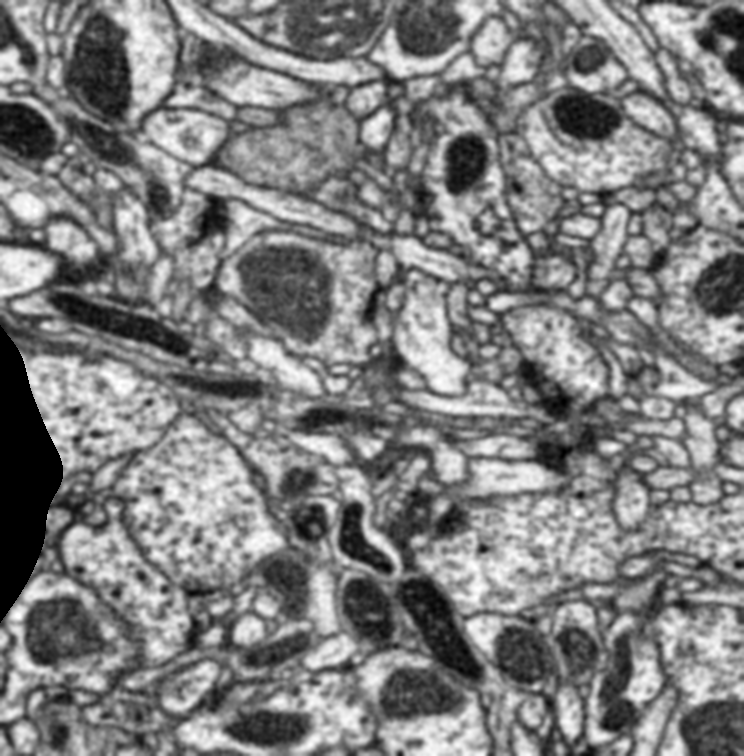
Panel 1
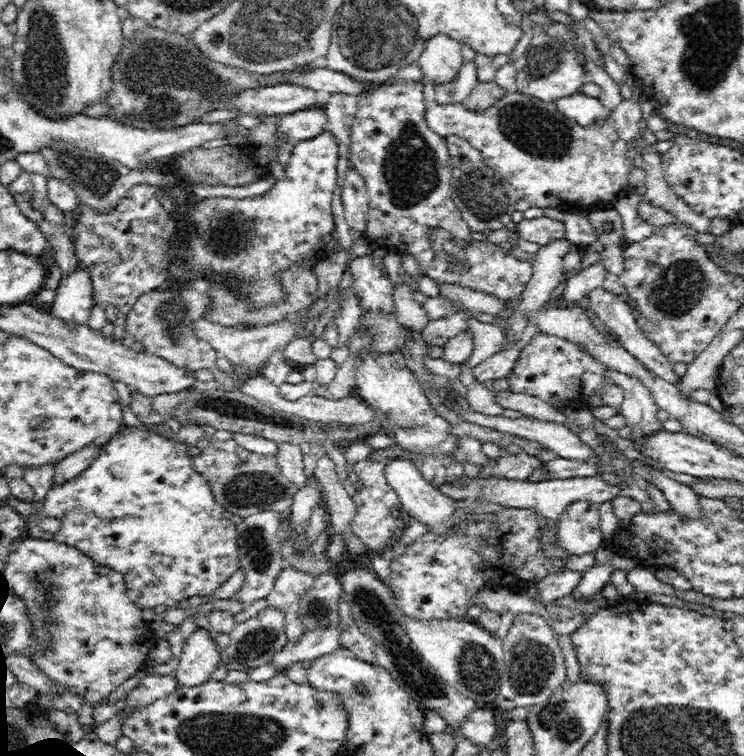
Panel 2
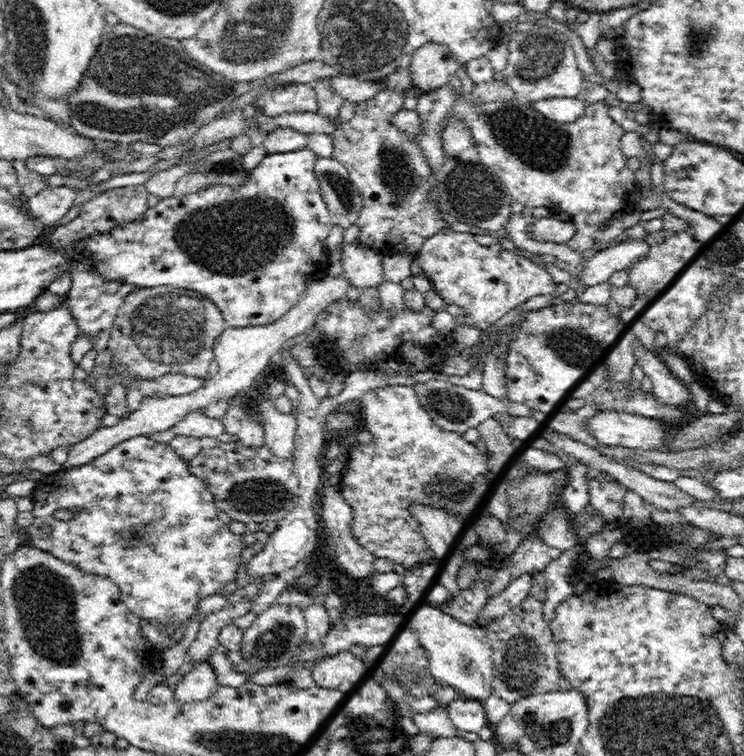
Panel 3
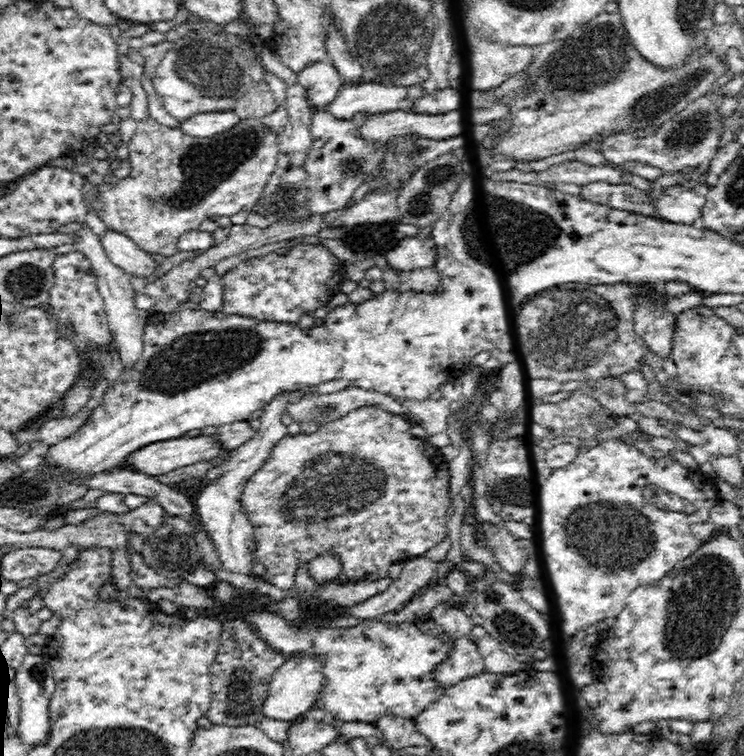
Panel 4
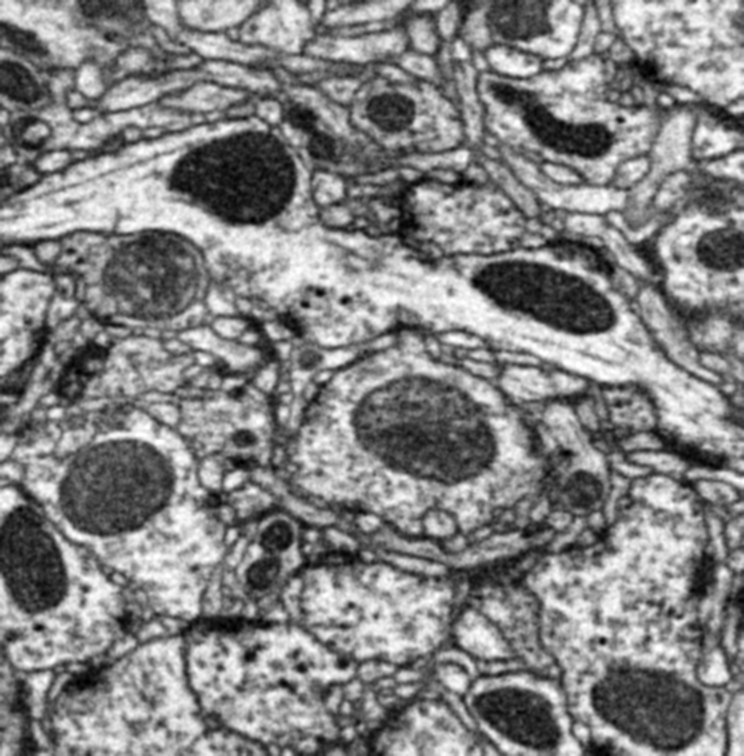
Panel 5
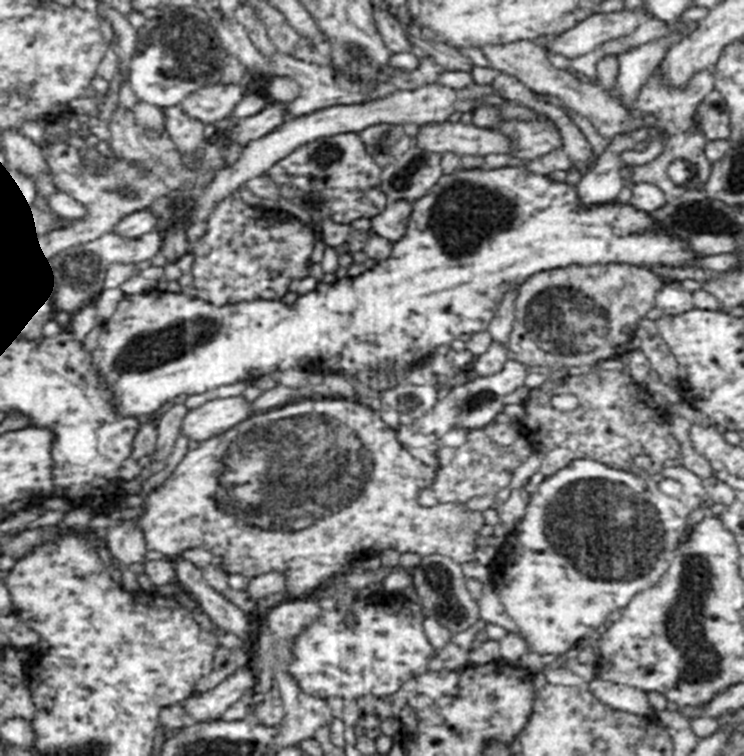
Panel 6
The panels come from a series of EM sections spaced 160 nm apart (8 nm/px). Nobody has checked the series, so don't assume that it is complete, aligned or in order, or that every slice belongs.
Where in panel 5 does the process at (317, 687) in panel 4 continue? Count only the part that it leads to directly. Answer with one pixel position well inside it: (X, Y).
(475, 634)

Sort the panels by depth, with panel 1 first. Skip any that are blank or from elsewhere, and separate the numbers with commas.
1, 2, 3, 4, 5, 6

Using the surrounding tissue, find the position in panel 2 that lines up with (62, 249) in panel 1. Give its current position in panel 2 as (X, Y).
(10, 261)

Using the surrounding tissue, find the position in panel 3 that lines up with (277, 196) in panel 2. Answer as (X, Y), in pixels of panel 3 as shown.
(266, 200)

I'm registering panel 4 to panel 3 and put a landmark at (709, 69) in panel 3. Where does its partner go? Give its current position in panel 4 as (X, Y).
(41, 90)

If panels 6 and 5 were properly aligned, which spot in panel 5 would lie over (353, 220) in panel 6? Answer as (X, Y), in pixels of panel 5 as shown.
(363, 176)

